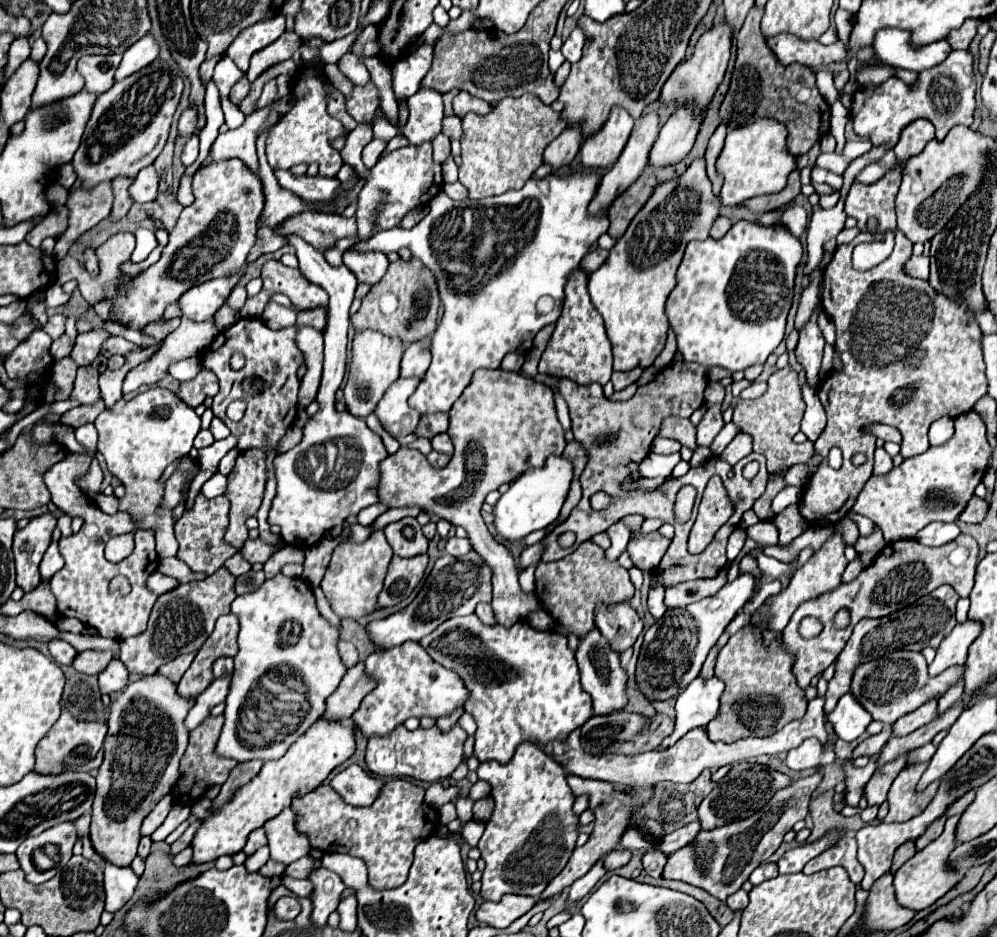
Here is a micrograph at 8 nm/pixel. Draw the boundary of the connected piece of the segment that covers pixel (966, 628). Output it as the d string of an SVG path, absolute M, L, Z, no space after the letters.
M967 618L965 622L957 624L953 628L953 632L937 648L935 660L933 660L933 664L929 664L929 676L937 676L943 670L947 670L949 666L965 664L969 646L973 644L973 640L979 634L981 634L981 622L977 622L973 618Z

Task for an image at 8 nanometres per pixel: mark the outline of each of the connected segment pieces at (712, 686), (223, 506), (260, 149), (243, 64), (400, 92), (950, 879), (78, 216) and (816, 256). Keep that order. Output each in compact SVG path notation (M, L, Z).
M695 678L677 698L677 724L675 732L665 738L663 742L669 742L673 746L683 734L697 726L707 726L719 710L719 696L723 694L723 682L719 678Z
M201 494L195 500L195 506L189 514L183 514L175 522L175 534L177 540L181 540L181 560L193 570L193 572L205 572L213 574L219 570L227 558L231 558L237 550L233 546L227 546L223 542L223 534L229 524L229 500L227 498L213 498L207 500Z
M270 128L262 132L256 141L257 156L259 160L259 174L263 180L263 190L265 190L265 208L259 218L259 226L269 226L275 228L279 222L285 218L303 212L309 208L309 202L301 200L297 194L285 190L279 186L273 170L269 168L265 153L265 143L270 132Z
M279 14L273 20L265 20L265 22L257 22L249 28L245 28L229 46L227 56L243 70L247 72L249 68L249 58L253 52L265 48L267 44L275 42L281 34L285 32L285 16Z
M421 44L409 56L405 56L393 64L393 90L395 90L395 98L399 102L399 126L397 126L399 132L409 116L403 100L413 96L419 90L421 80L425 78L425 74L429 72L429 66L433 64L431 58L433 58L433 46Z
M951 816L945 822L945 830L943 834L929 842L923 850L915 852L915 856L911 856L897 872L895 872L895 898L901 906L909 908L909 910L923 910L929 908L935 900L939 900L953 884L957 884L961 880L963 874L949 870L947 866L947 856L949 852L955 848L955 826L959 822L959 816Z
M103 182L91 190L77 188L75 192L71 192L67 198L69 230L65 232L65 236L57 240L53 256L61 260L84 232L88 231L91 226L99 224L103 218L107 218L111 210L111 202L113 202L113 194L111 194L109 182Z
M843 198L839 204L831 210L817 210L811 216L809 230L807 230L807 264L805 274L821 268L821 256L823 256L823 244L829 238L835 238L841 228L845 226L845 210L843 210Z

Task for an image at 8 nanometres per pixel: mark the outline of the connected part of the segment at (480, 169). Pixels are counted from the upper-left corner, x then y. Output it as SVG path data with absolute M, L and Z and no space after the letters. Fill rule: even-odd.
M525 94L501 100L493 112L485 116L469 112L463 118L463 128L463 164L459 168L459 182L467 186L469 198L485 198L503 194L509 188L521 188L543 164L543 150L567 128L567 124L539 98Z

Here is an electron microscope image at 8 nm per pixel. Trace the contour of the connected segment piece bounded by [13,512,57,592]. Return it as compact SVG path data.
M47 512L29 520L29 524L17 530L13 540L15 564L17 564L17 586L31 592L39 582L39 562L51 544L51 534L57 526L57 518Z

